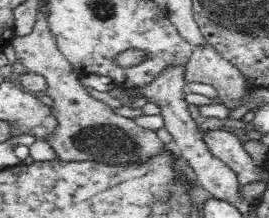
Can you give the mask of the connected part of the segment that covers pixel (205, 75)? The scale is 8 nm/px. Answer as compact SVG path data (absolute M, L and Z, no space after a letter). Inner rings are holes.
M208 41L201 46L193 46L193 54L185 65L184 79L189 82L210 84L217 89L229 110L240 108L241 98L248 91L245 75L217 52Z

